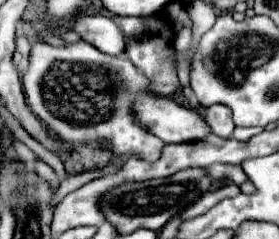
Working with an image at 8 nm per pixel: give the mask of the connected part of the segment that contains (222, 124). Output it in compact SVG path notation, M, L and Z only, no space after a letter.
M223 104L209 106L207 112L205 112L205 120L211 126L213 134L217 134L221 138L231 138L235 124L233 124L233 118L231 118L231 110L227 106L223 106Z

